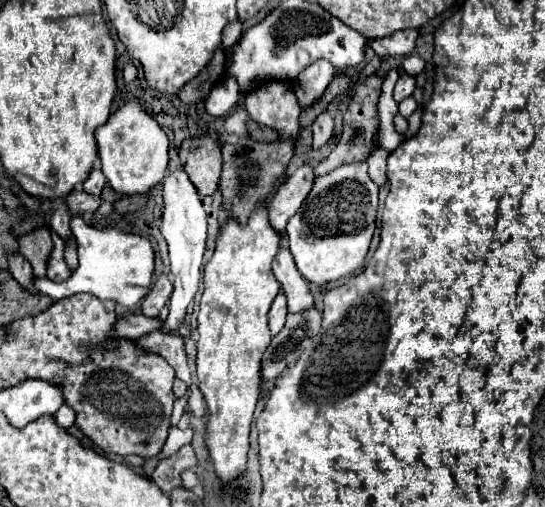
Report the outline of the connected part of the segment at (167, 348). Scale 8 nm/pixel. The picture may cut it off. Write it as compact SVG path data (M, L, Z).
M152 332L144 338L136 340L142 348L150 352L158 352L166 362L176 370L176 376L190 384L190 368L186 360L186 350L184 350L184 340L178 334L166 334L166 332Z

